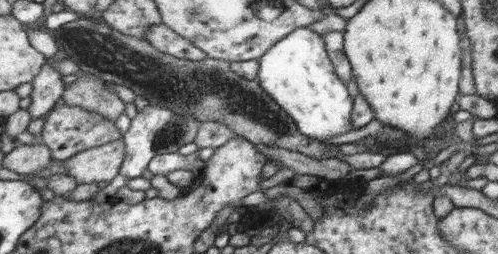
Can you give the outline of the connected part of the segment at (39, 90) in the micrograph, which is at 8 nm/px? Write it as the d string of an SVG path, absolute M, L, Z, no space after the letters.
M50 61L46 62L41 74L31 84L32 102L28 110L33 118L44 118L54 107L61 104L61 99L68 87L64 82L64 75L60 74Z

